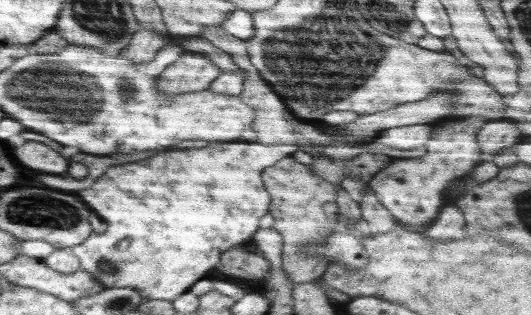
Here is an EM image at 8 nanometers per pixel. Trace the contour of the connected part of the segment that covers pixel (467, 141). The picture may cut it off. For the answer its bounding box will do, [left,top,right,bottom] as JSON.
[371,119,483,229]

